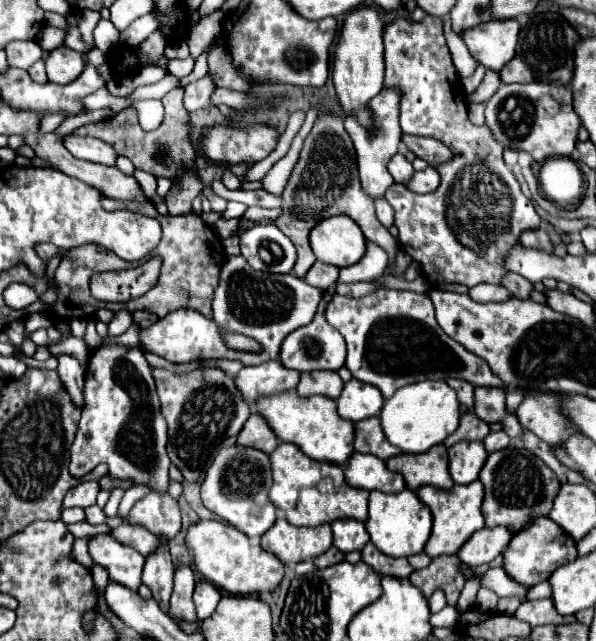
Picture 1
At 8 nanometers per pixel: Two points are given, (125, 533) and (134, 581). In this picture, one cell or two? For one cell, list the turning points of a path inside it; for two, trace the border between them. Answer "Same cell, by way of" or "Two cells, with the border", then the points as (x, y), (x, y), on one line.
Two cells, with the border (109, 534), (120, 544), (134, 548), (134, 550), (137, 550), (145, 557)

